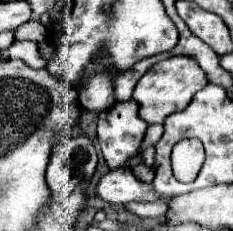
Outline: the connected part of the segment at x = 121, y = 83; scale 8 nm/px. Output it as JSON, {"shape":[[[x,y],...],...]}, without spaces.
{"shape":[[[160,53],[160,55],[154,55],[154,57],[148,57],[148,59],[142,59],[138,63],[134,63],[130,69],[126,71],[118,71],[114,77],[112,77],[112,87],[114,87],[114,99],[116,101],[128,101],[132,99],[132,91],[138,83],[138,79],[158,61],[162,61],[164,57],[168,57],[170,53]]]}

